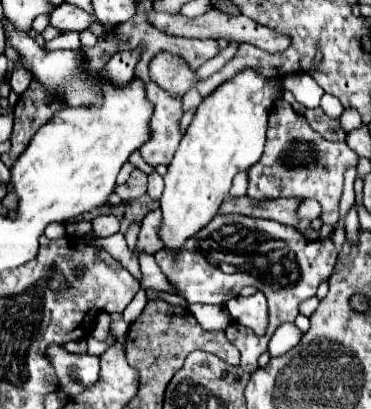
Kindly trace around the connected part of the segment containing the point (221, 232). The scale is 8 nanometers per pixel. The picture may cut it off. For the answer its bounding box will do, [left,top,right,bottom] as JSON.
[154,216,336,374]

